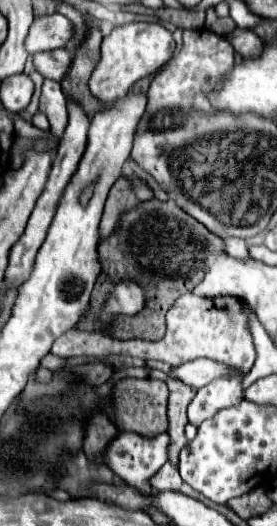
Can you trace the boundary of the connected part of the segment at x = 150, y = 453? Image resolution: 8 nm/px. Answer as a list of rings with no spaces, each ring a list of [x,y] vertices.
[[[119,433],[115,439],[109,441],[105,447],[105,465],[119,475],[127,485],[133,485],[135,489],[143,489],[149,493],[155,493],[151,489],[149,479],[167,463],[169,459],[169,435],[157,435],[155,439],[149,437],[139,437],[135,433]]]

